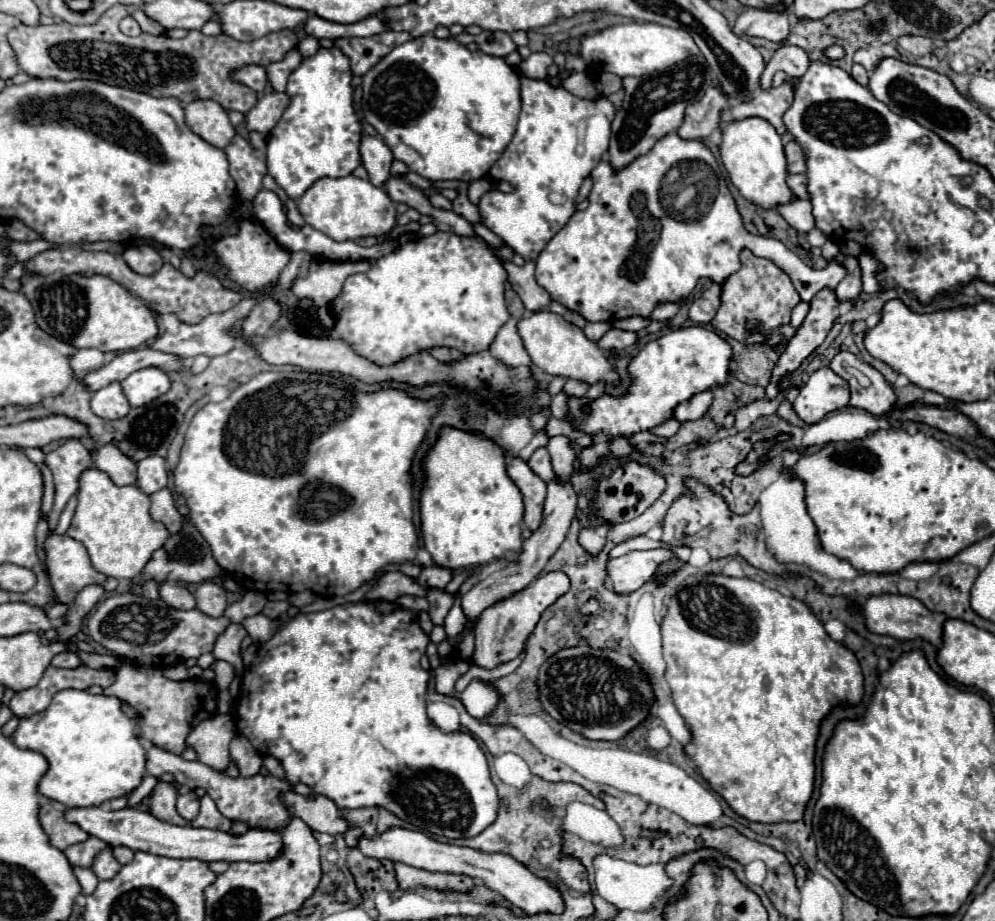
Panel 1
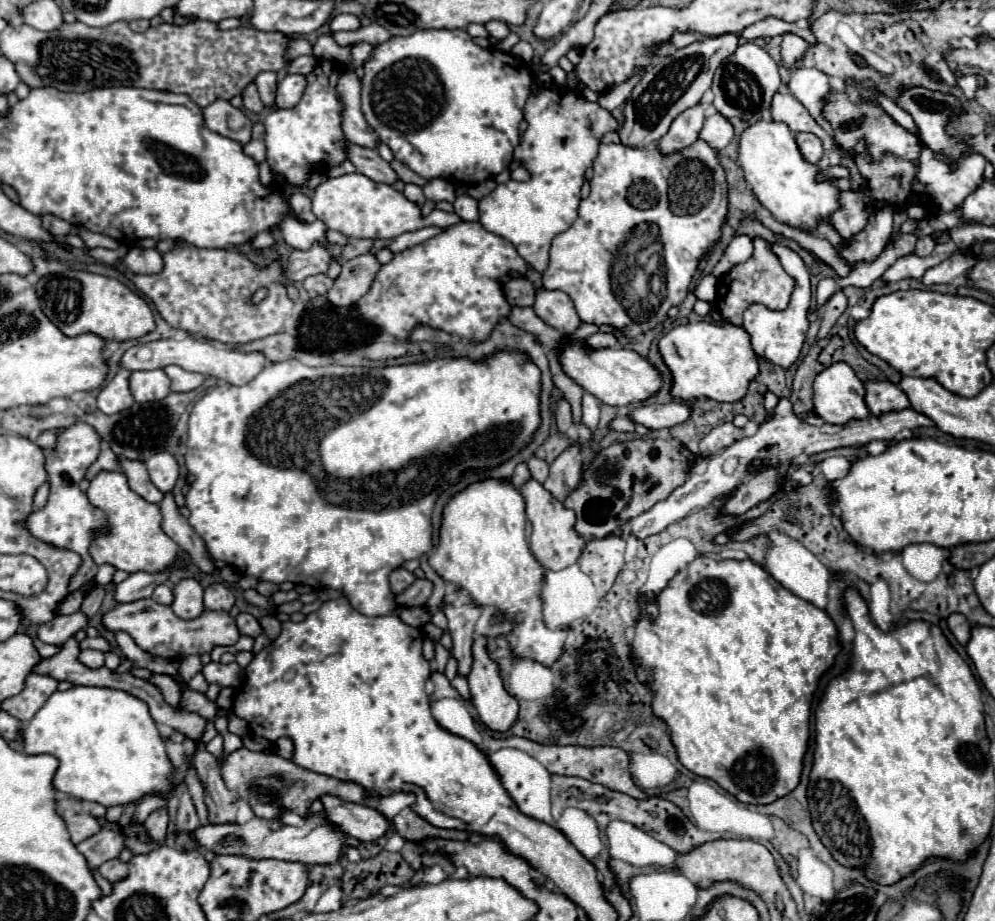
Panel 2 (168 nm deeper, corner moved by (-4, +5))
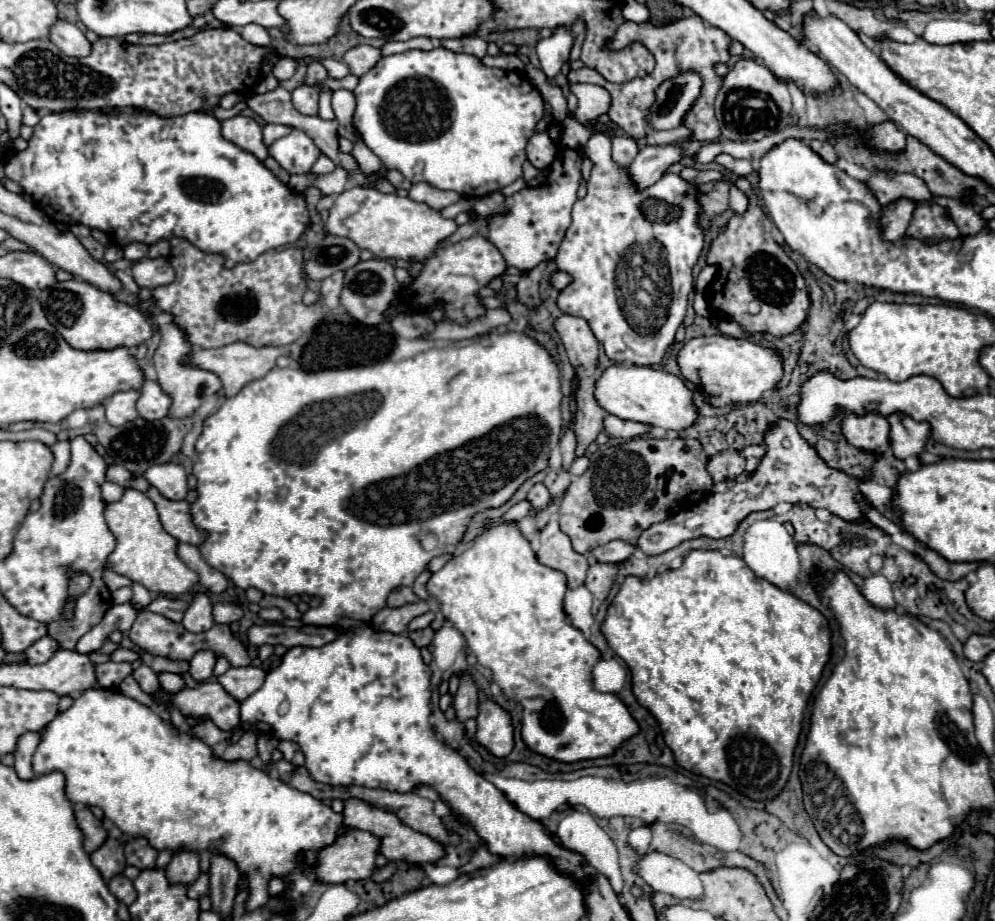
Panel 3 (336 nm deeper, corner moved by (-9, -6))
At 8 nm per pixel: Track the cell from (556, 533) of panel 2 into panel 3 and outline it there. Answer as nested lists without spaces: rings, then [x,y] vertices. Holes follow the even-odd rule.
[[[558,520],[546,524],[546,528],[540,532],[540,546],[536,550],[536,558],[540,564],[564,572],[568,578],[568,588],[578,588],[580,584],[584,584],[588,560],[584,554],[578,554],[572,548],[568,536],[560,532]]]

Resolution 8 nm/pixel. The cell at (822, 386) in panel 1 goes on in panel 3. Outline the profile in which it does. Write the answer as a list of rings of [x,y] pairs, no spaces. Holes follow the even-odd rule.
[[[878,412],[866,414],[846,414],[842,418],[844,438],[860,450],[876,450],[882,444],[888,444],[888,420]]]

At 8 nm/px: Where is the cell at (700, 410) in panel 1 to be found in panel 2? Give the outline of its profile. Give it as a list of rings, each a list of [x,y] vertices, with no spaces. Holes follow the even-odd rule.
[[[667,403],[667,405],[631,405],[629,407],[629,419],[647,427],[647,429],[663,429],[673,427],[691,415],[691,409],[683,403]]]

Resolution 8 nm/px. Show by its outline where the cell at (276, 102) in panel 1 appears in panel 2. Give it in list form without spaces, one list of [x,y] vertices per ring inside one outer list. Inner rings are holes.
[[[287,75],[277,89],[277,99],[275,99],[277,107],[279,109],[295,107],[303,97],[305,87],[307,87],[307,79],[303,75]]]

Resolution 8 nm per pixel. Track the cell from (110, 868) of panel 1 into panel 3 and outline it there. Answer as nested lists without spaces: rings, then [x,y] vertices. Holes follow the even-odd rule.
[[[118,874],[114,878],[108,880],[108,888],[110,892],[122,900],[124,904],[132,904],[132,900],[136,900],[136,890],[134,890],[134,884],[124,876],[124,874]]]

